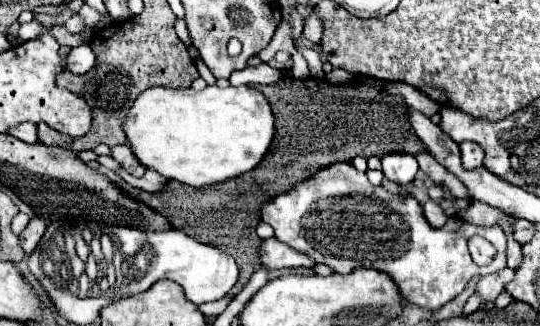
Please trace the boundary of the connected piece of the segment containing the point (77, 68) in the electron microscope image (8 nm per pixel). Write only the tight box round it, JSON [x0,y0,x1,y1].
[67,45,95,75]

